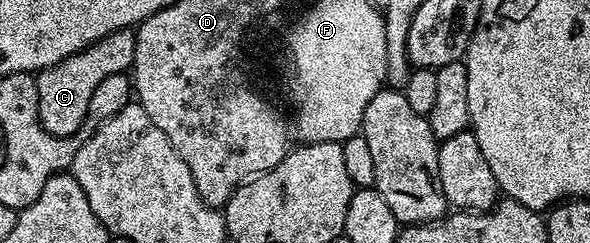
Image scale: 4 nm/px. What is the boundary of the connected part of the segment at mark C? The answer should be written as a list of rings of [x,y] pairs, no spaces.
[[[124,28],[107,34],[102,40],[95,42],[92,48],[79,52],[75,56],[68,56],[54,68],[45,68],[36,73],[37,113],[43,128],[55,137],[67,137],[77,132],[90,106],[95,86],[113,72],[132,69],[134,50],[135,35],[130,29]]]

